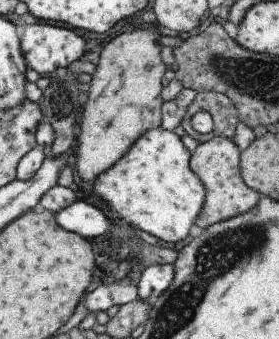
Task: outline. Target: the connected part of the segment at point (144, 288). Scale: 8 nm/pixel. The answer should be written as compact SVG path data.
M150 264L146 266L138 279L139 297L150 301L162 295L172 283L175 276L175 267L172 264Z

